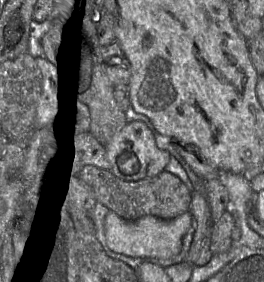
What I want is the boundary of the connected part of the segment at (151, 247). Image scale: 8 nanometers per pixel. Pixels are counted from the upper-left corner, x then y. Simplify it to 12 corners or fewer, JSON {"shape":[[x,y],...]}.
{"shape":[[145,215],[104,220],[112,251],[129,257],[172,258],[192,219]]}

